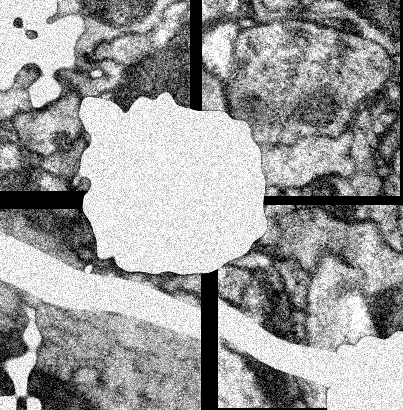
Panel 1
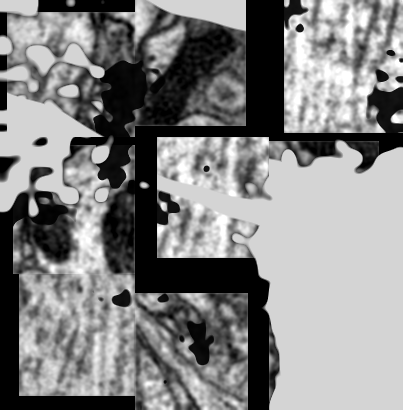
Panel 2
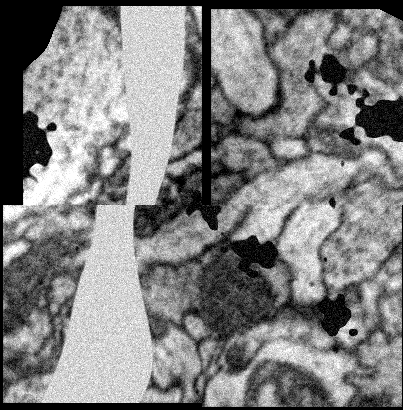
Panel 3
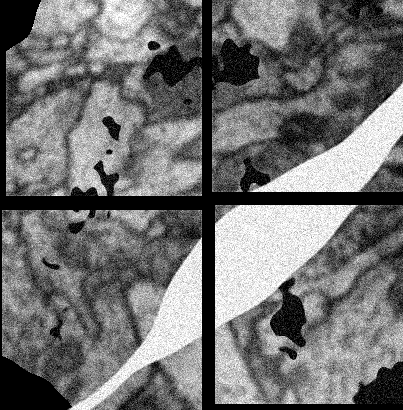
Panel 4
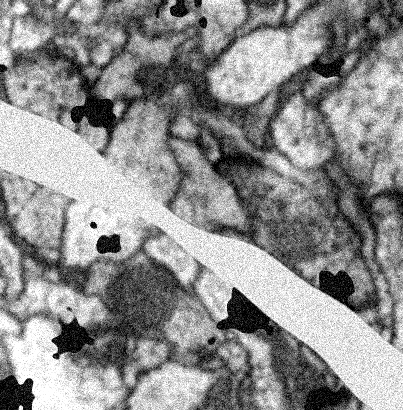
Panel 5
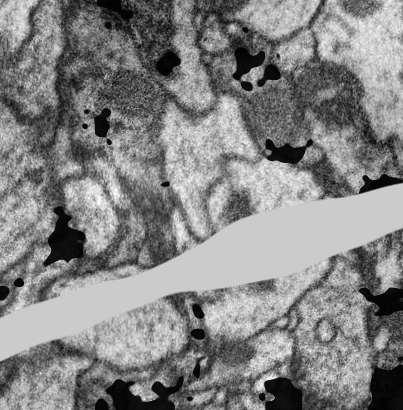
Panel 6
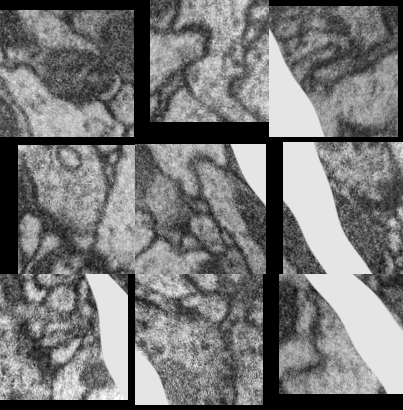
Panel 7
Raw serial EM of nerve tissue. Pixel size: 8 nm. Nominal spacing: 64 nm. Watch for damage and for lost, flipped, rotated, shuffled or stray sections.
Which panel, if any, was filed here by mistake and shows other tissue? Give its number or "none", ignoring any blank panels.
2

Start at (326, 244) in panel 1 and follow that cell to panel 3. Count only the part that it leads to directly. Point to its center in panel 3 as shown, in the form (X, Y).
(302, 48)

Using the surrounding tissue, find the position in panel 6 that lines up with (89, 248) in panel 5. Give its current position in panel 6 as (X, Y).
(301, 188)

